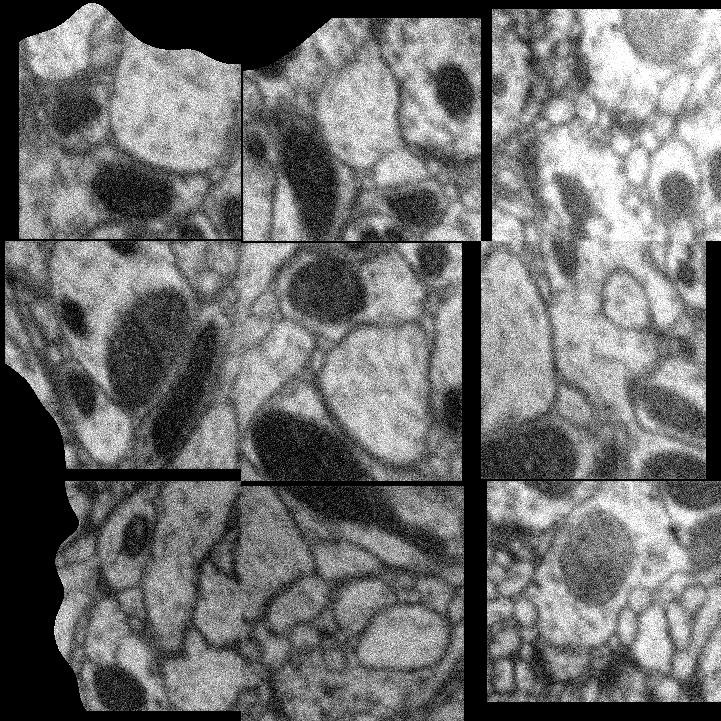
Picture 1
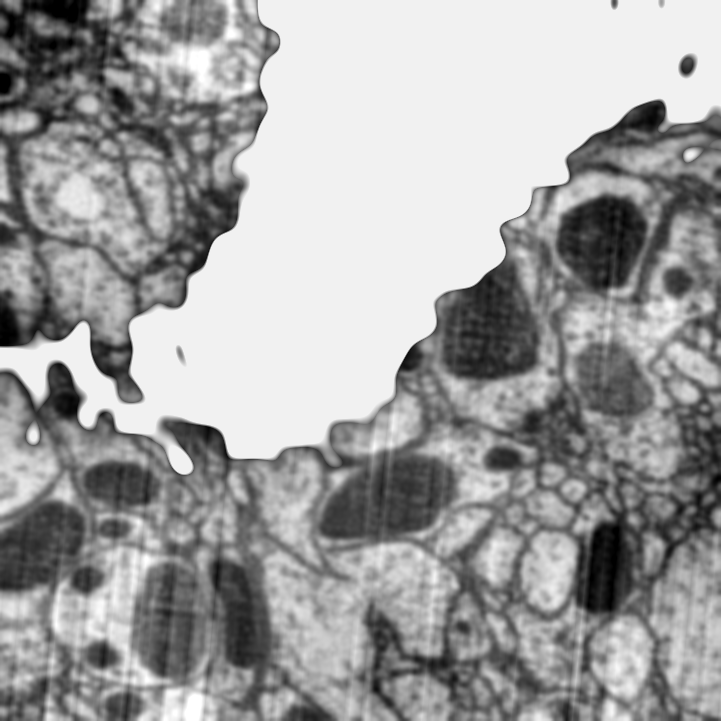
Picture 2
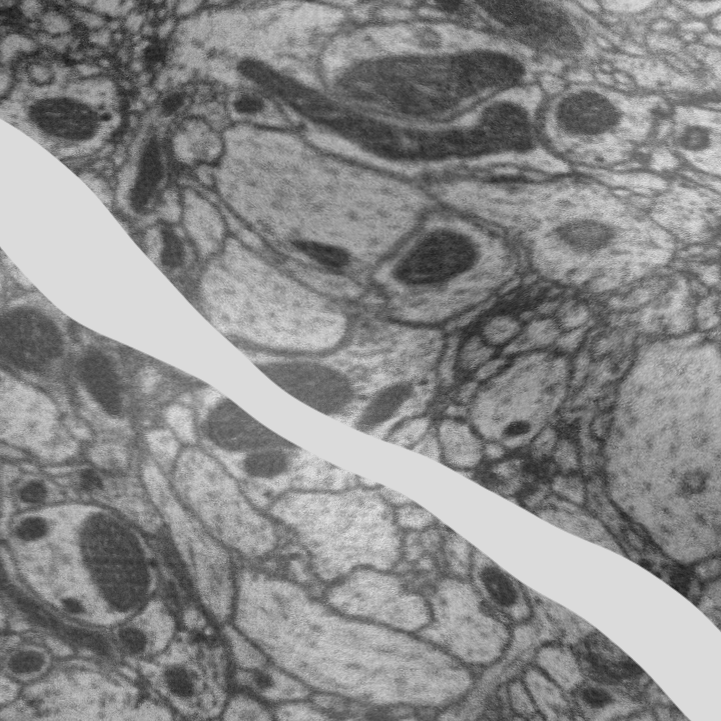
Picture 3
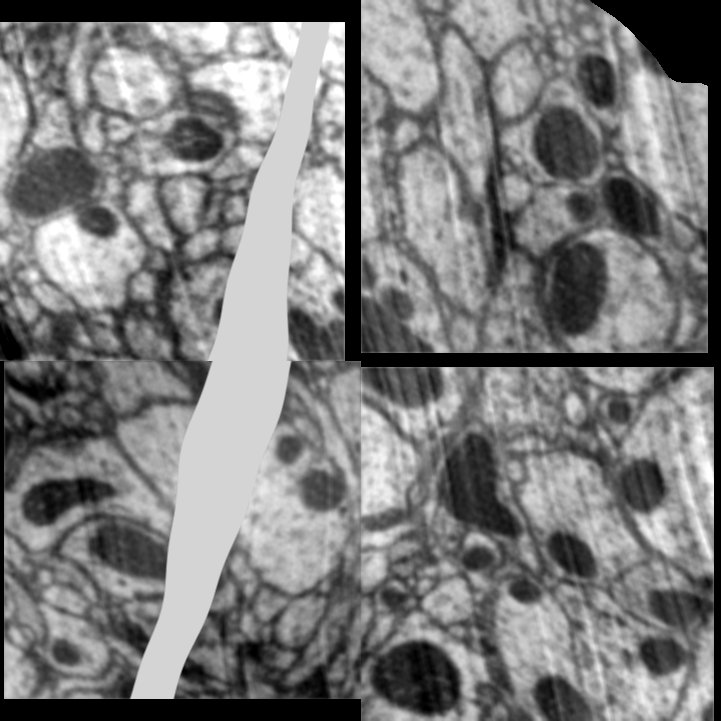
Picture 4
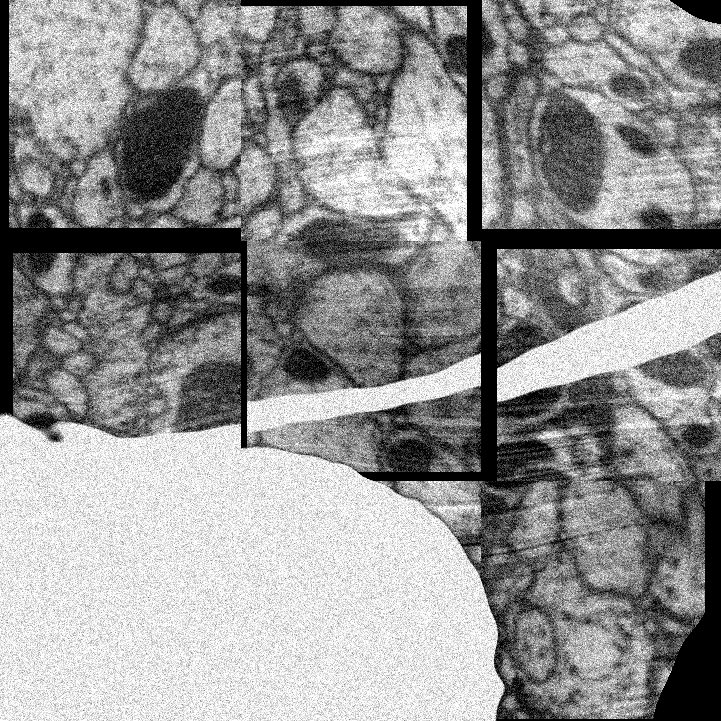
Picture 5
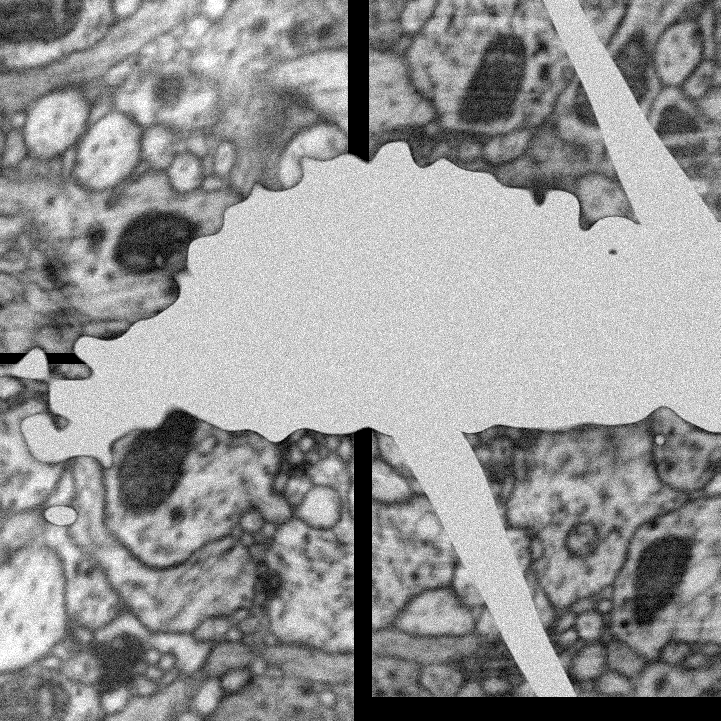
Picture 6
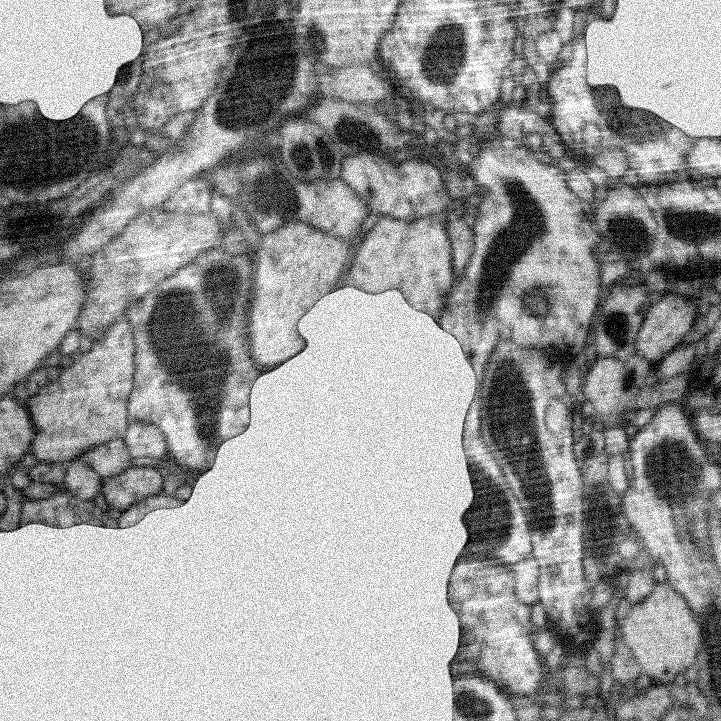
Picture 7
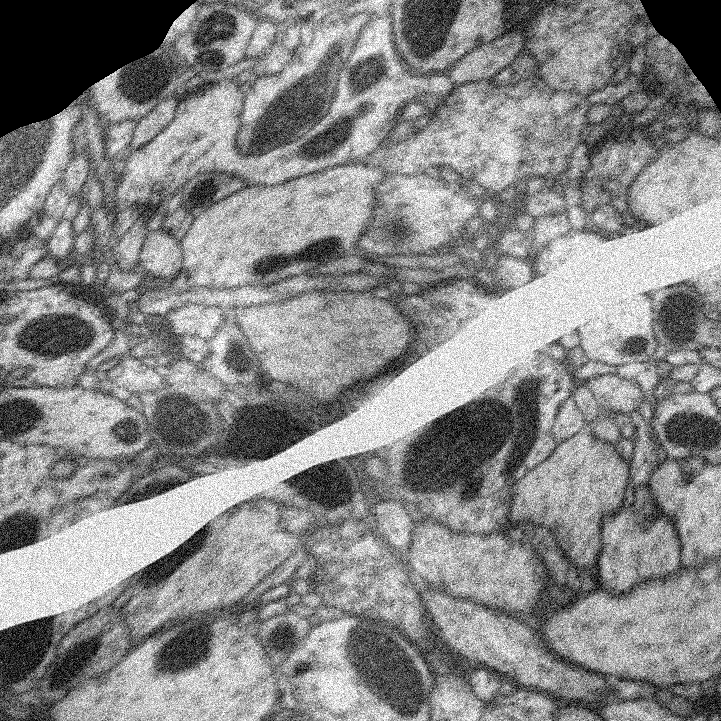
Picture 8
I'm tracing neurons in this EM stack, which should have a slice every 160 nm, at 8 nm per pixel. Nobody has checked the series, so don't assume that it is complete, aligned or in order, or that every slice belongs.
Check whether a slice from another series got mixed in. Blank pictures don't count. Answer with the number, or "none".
6

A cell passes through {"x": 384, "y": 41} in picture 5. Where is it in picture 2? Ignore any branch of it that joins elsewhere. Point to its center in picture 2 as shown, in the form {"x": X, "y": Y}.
{"x": 429, "y": 705}

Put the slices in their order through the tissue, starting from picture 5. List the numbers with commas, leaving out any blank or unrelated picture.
5, 2, 1, 7, 3, 8, 4

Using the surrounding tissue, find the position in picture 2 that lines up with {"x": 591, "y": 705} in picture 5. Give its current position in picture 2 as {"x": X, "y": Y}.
{"x": 67, "y": 150}

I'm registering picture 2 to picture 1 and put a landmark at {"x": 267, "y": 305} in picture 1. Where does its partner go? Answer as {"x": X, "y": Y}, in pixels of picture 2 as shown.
{"x": 226, "y": 465}

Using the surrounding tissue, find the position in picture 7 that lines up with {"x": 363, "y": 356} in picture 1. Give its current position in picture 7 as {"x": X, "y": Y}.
{"x": 286, "y": 262}

